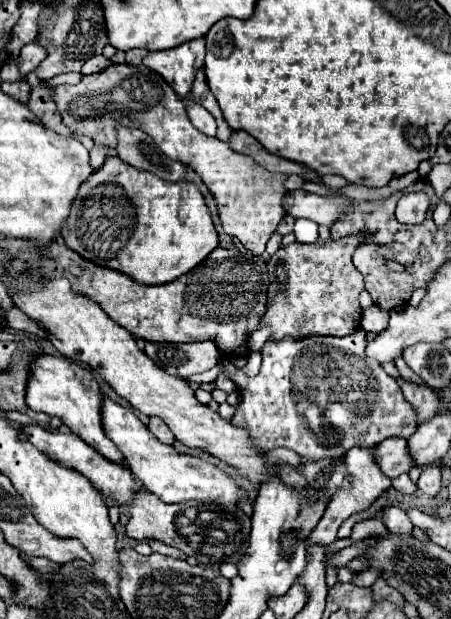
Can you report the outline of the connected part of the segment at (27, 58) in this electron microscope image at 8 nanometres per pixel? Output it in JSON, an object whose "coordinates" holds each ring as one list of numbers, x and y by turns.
{"coordinates":[[34,38,32,42,28,42,28,44,20,50,20,56,16,58,16,62,18,62,20,72,26,76,26,74,28,74,30,70,34,70,46,56,48,56,48,52,40,46,38,38]]}

